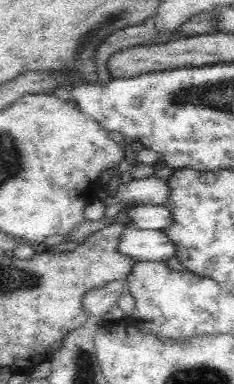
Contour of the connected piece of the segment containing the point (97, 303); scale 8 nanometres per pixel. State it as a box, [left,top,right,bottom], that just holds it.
[82,279,130,317]

